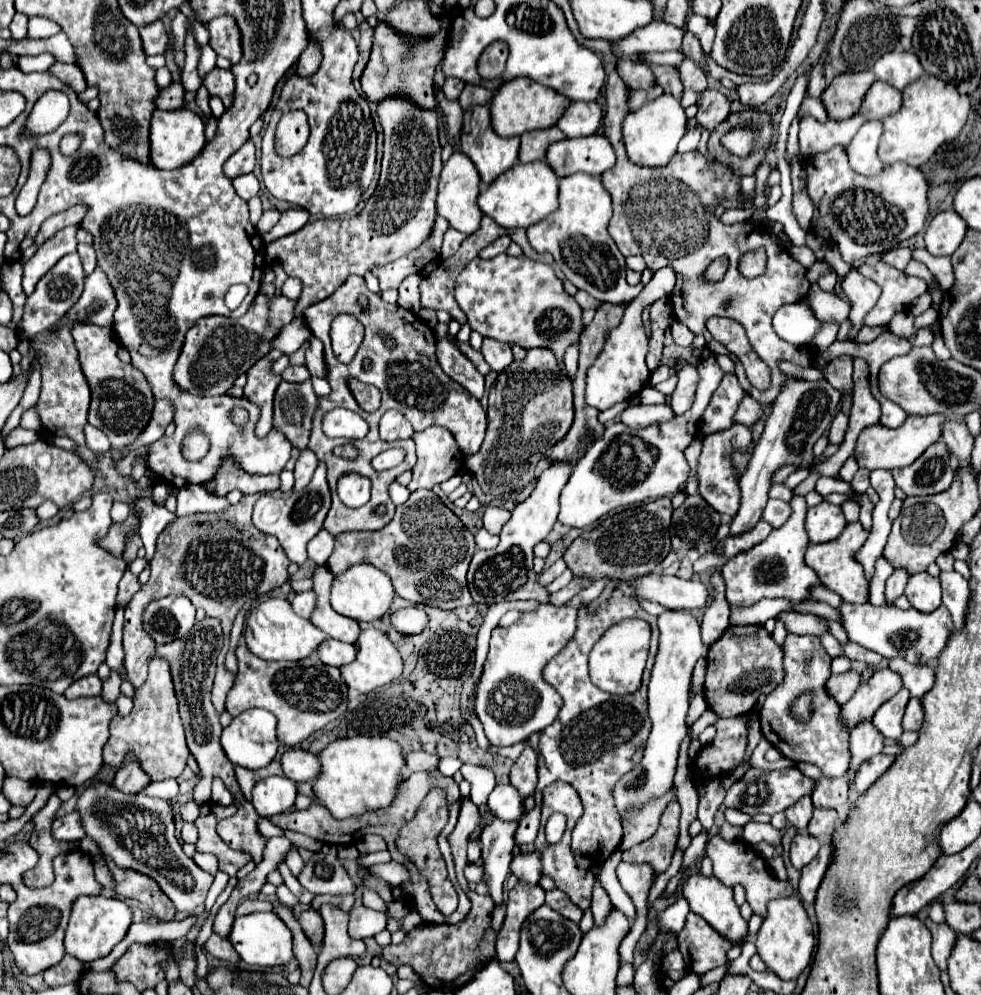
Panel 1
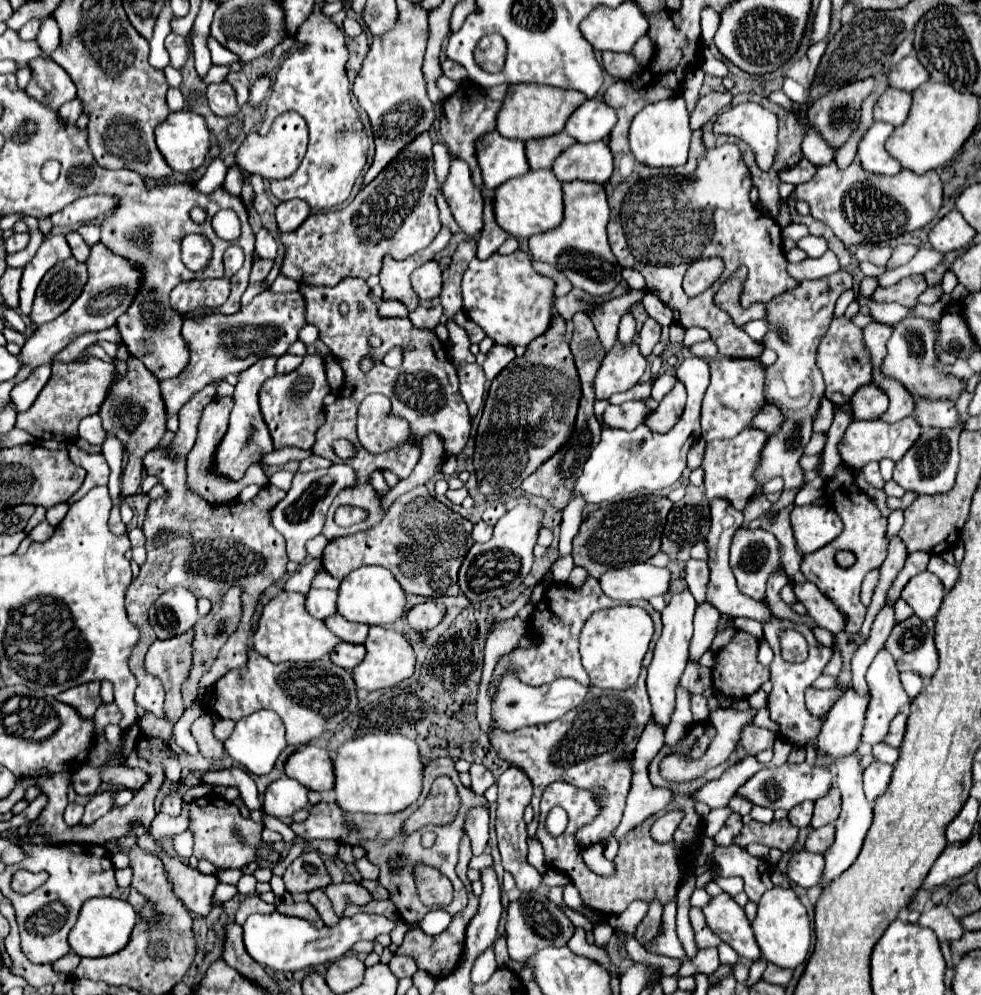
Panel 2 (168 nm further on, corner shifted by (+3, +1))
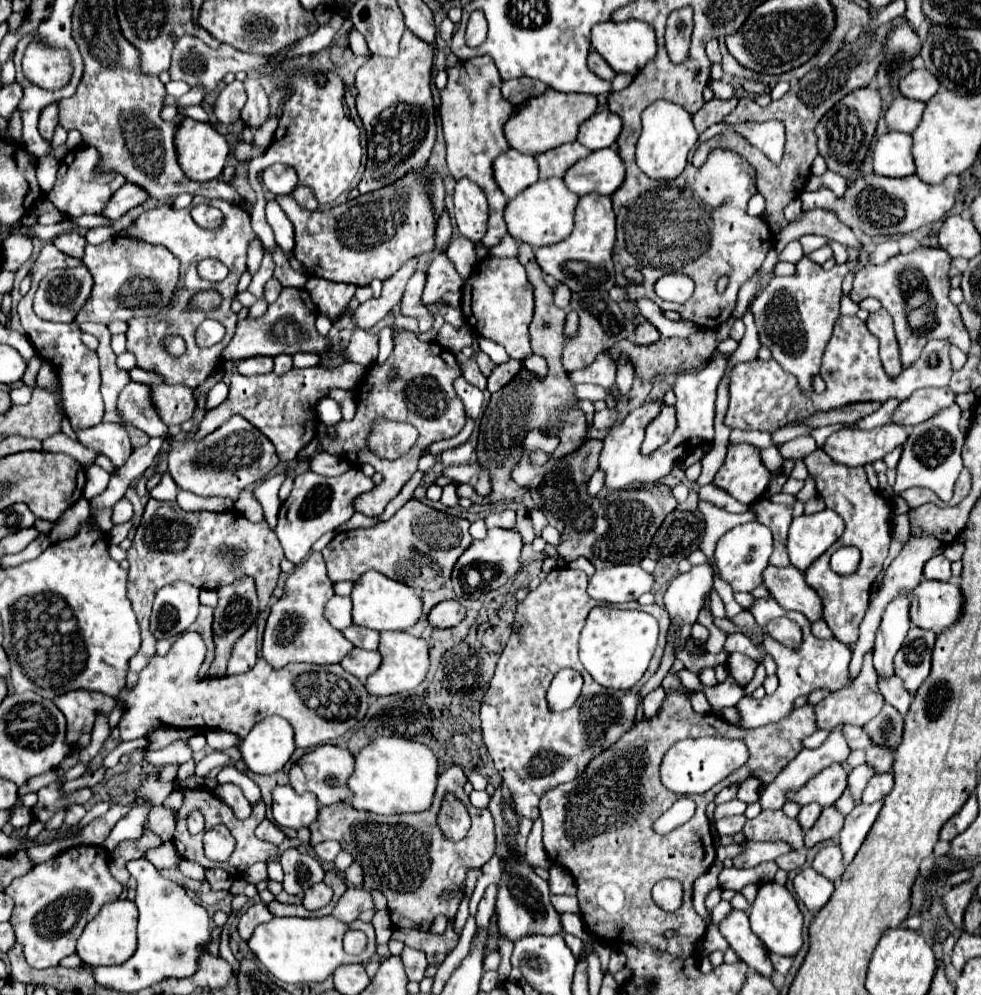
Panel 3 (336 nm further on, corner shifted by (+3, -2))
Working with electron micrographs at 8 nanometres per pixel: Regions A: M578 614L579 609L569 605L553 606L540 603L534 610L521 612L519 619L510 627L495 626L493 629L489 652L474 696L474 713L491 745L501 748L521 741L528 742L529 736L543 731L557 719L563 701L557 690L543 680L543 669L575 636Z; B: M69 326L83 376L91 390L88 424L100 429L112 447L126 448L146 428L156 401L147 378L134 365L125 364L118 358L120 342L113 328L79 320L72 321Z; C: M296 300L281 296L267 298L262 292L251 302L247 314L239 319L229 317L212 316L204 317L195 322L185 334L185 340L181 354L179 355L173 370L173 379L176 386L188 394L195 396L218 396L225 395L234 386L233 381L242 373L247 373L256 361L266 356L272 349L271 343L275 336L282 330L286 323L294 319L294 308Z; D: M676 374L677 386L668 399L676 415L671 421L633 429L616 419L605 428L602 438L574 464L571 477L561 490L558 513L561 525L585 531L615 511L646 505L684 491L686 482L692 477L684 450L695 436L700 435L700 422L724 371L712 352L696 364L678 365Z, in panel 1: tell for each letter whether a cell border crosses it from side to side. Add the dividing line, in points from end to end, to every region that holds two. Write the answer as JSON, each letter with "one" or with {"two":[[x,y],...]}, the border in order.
{"A":"one","B":"one","C":"one","D":{"two":[[696,364],[699,379],[695,389],[694,400],[685,412],[676,415]]}}

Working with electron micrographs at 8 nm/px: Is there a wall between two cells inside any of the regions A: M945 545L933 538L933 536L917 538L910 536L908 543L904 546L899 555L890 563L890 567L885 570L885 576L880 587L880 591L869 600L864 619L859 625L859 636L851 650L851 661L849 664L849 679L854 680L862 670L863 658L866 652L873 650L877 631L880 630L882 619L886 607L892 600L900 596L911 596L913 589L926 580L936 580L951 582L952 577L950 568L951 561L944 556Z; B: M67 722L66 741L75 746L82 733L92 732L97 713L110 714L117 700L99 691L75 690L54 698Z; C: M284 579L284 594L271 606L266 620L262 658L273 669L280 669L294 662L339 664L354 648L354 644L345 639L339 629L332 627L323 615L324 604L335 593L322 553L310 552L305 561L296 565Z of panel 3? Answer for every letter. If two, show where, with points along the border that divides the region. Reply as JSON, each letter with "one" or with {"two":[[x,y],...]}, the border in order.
{"A":{"two":[[942,554],[934,555],[926,563],[922,570],[923,578]]},"B":"one","C":"one"}

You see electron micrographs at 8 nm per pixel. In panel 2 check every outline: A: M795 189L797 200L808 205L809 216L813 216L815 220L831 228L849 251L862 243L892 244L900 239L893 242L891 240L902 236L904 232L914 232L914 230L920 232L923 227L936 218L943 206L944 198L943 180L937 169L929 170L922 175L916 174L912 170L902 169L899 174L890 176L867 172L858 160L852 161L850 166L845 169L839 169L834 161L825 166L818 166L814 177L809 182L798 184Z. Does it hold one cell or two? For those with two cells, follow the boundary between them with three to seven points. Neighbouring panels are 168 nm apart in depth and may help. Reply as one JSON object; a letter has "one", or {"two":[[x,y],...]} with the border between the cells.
{"A":"one"}

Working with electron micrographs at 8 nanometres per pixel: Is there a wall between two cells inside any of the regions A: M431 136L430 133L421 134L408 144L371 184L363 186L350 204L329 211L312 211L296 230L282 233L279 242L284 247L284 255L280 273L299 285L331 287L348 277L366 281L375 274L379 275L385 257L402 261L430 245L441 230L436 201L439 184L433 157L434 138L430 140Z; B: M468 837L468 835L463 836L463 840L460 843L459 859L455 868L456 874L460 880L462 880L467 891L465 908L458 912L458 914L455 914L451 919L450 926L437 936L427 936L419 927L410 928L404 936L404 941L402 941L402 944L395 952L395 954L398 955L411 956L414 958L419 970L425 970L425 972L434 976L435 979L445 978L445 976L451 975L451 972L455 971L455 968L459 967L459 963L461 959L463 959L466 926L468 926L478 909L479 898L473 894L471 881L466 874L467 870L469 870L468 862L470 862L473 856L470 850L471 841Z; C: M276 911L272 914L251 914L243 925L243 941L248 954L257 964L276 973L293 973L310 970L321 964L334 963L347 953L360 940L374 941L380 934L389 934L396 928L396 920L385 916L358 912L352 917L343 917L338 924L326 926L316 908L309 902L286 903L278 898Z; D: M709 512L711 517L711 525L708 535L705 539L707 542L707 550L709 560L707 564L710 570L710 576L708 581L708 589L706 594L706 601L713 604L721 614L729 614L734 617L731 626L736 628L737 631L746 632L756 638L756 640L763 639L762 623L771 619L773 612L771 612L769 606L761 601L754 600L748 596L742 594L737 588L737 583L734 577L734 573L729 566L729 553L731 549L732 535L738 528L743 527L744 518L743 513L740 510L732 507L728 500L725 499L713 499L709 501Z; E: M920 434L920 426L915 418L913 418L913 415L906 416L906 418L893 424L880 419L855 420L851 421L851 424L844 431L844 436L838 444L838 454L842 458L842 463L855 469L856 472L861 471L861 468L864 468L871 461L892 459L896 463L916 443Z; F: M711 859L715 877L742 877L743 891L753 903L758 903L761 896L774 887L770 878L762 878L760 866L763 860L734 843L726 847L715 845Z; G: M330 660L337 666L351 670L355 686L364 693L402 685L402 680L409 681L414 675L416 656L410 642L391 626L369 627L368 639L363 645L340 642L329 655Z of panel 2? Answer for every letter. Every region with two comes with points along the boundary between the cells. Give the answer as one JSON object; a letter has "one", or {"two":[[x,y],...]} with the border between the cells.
{"A":"one","B":"one","C":{"two":[[276,911],[307,919],[317,928],[325,925]]},"D":{"two":[[734,618],[736,616],[745,616],[756,619],[761,623]]},"E":"one","F":"one","G":{"two":[[362,645],[366,650],[365,656],[351,671]]}}

